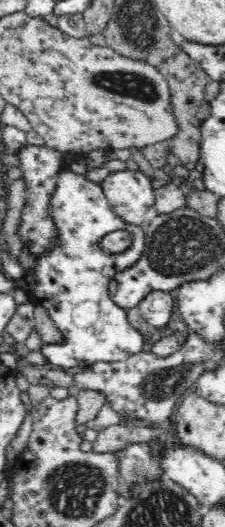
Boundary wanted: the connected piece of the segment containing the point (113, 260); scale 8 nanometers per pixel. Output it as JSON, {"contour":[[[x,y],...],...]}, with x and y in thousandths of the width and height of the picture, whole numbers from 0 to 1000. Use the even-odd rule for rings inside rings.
{"contour":[[[298,317],[258,334],[249,355],[222,376],[218,406],[267,461],[156,491],[138,535],[133,514],[120,518],[124,526],[98,526],[124,575],[147,577],[151,583],[182,579],[204,586],[244,619],[284,638],[271,651],[213,651],[182,657],[182,670],[204,677],[213,694],[236,691],[293,702],[347,702],[356,694],[436,689],[436,685],[542,685],[653,662],[640,655],[640,638],[564,607],[564,588],[524,583],[489,567],[480,552],[489,531],[507,522],[587,507],[631,488],[631,480],[649,474],[640,435],[627,429],[560,423],[560,417],[542,417],[507,404],[444,347],[404,345],[364,330],[338,330]],[[524,436],[569,436],[596,448],[587,465],[560,476],[489,482],[436,472],[440,444]]]}

